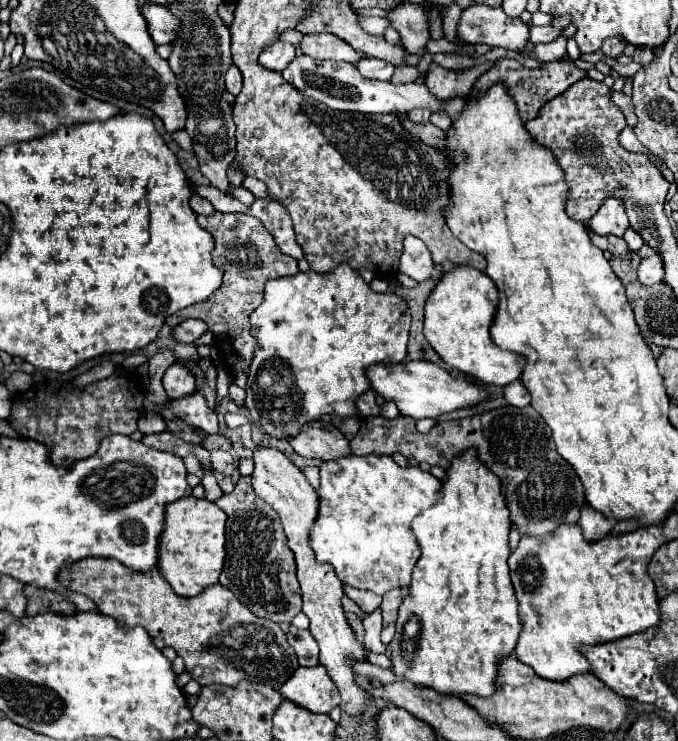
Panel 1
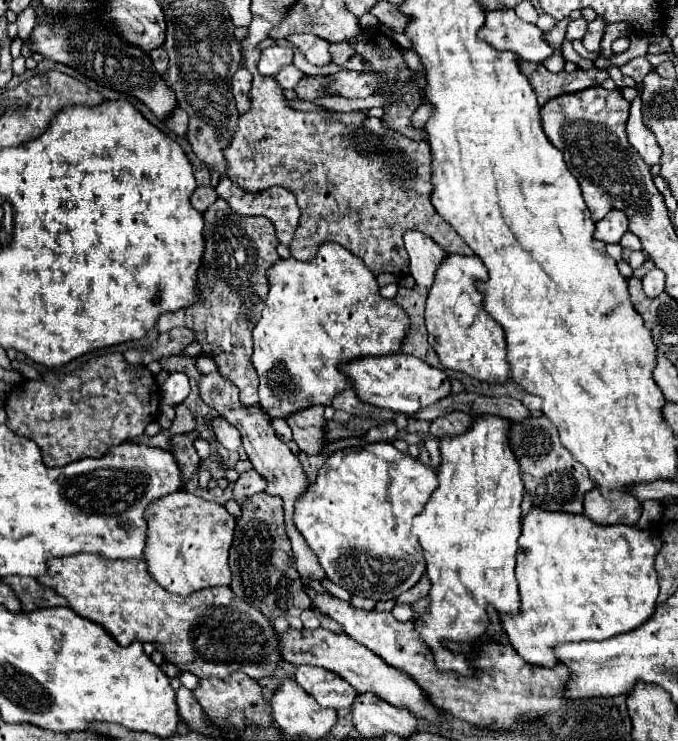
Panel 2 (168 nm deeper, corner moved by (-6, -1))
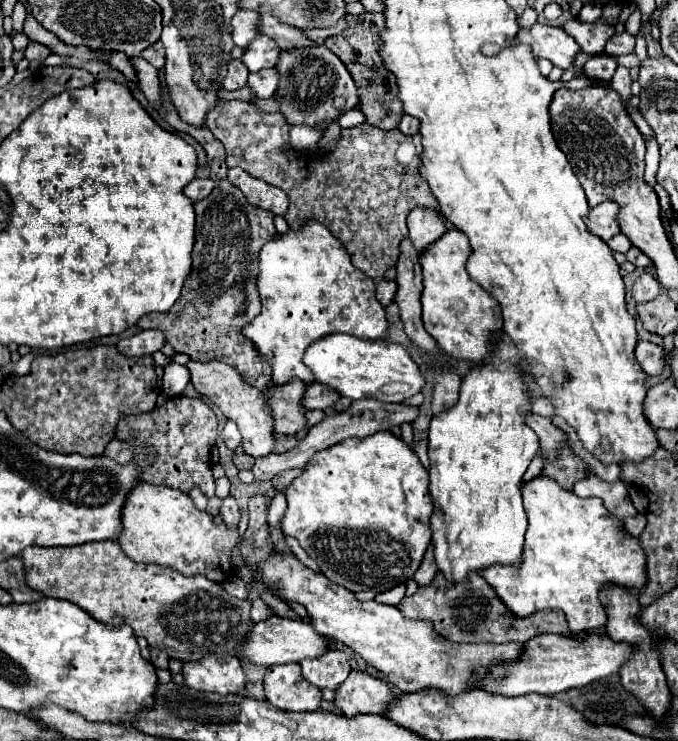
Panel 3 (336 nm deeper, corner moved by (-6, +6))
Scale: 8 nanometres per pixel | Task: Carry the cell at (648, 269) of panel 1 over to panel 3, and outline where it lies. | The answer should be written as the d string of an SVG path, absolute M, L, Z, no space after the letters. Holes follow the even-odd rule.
M645 272L641 278L637 278L635 286L633 286L633 298L635 302L649 302L653 298L657 298L661 290L661 284L657 282L657 278L649 272Z

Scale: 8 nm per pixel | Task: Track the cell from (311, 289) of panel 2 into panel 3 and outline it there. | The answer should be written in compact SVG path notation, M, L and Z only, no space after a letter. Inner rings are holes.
M309 220L301 230L289 230L261 248L257 288L263 310L243 328L243 334L269 362L273 370L269 386L283 386L293 378L311 386L315 378L303 364L303 354L307 346L329 334L345 332L367 340L387 336L389 322L385 308L375 298L373 280L351 264L343 242L319 222Z

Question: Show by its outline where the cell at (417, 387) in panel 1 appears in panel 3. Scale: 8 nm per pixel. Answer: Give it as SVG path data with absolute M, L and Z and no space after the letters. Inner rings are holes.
M331 334L329 338L313 342L307 348L303 362L311 368L317 382L327 384L351 400L375 398L381 402L405 402L425 386L419 364L413 362L403 346L389 340L359 340L349 334Z

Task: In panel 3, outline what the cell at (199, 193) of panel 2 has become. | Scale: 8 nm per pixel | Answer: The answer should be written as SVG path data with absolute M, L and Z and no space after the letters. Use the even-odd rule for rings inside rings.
M195 178L193 182L189 182L189 184L183 188L183 192L185 192L185 196L191 198L191 200L203 200L203 198L207 198L207 196L211 194L213 188L215 188L215 182L213 182L211 178L205 178L205 180Z

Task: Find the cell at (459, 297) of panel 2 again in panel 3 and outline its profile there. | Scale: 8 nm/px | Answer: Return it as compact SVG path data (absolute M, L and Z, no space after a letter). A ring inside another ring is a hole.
M447 230L435 244L431 244L421 254L423 266L423 322L425 330L435 338L439 348L455 358L467 362L483 362L487 360L495 346L497 334L503 332L503 316L499 304L469 278L465 264L471 256L469 240L463 232Z

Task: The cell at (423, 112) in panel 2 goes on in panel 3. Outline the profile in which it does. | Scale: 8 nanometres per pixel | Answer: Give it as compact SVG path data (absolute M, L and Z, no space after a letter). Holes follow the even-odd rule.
M405 114L405 116L401 118L401 122L399 122L399 130L401 130L403 134L419 134L419 128L421 128L421 122L419 122L417 118L409 116L409 114Z

